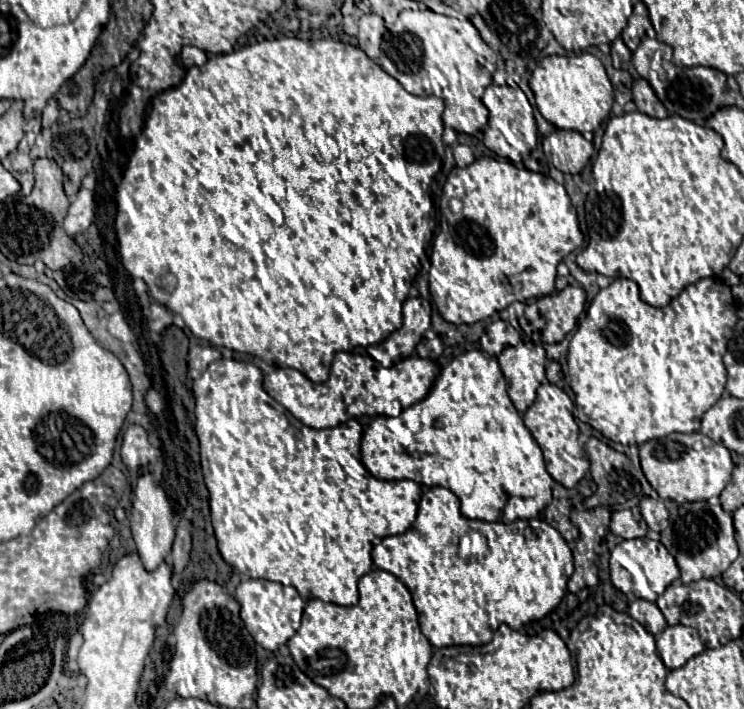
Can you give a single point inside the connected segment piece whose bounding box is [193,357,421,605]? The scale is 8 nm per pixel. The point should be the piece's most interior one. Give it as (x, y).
(307, 508)

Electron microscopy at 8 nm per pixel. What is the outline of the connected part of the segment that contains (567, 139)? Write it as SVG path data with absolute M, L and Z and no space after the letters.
M557 129L542 140L542 149L548 160L563 173L579 173L594 154L594 146L579 131Z

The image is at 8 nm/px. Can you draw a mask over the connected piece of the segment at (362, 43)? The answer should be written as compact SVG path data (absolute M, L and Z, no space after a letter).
M365 13L361 19L359 19L359 47L371 57L371 59L377 59L379 53L381 53L381 37L385 33L385 25L383 25L383 19L375 13Z

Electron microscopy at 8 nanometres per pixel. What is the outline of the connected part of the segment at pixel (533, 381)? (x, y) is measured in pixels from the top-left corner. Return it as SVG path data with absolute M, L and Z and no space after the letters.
M519 343L515 347L505 347L497 357L501 371L507 379L507 393L519 413L535 401L535 391L539 387L537 377L545 377L545 349L535 343Z

